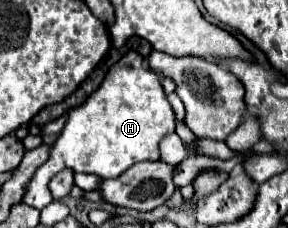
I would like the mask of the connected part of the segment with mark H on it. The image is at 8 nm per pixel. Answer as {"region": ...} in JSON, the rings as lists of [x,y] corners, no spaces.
{"region":[[[136,51],[124,55],[110,67],[102,85],[76,109],[68,111],[68,121],[52,145],[50,159],[36,169],[26,183],[22,203],[42,209],[46,205],[50,179],[70,167],[76,173],[96,173],[104,179],[118,177],[138,161],[160,159],[160,141],[174,133],[176,117],[158,81],[144,57]]]}

